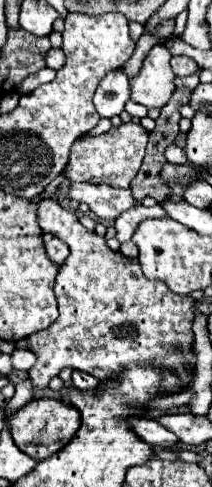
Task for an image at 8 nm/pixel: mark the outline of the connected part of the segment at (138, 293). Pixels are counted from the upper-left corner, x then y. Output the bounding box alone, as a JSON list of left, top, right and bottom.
[29,200,193,392]

